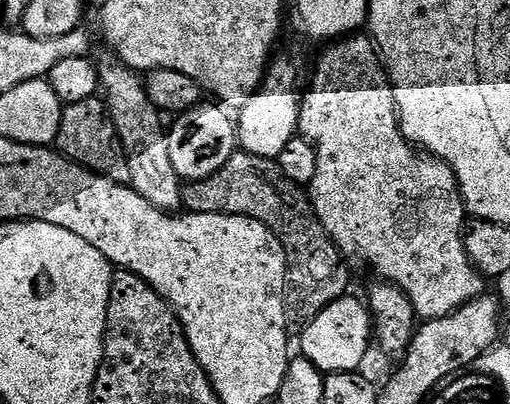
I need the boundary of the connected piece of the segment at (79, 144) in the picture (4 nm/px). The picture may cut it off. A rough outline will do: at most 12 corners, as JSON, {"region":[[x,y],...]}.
{"region":[[102,98],[64,106],[57,147],[130,184],[127,154]]}

